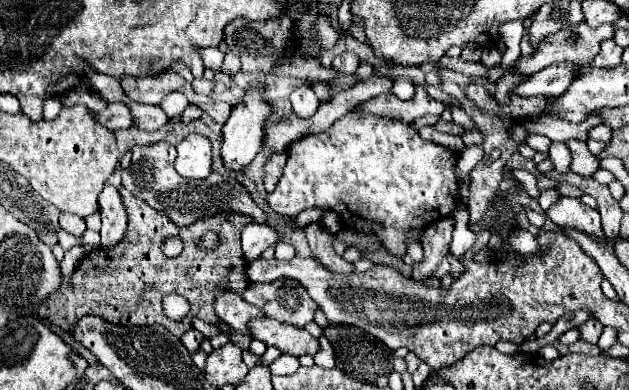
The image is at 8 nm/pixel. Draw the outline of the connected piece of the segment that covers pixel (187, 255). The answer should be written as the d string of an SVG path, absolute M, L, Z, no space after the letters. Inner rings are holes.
M120 188L120 194L128 212L128 230L124 238L112 250L88 254L74 270L72 280L64 278L60 290L44 300L44 304L38 308L38 316L48 324L58 324L68 334L72 326L88 314L96 314L106 322L120 326L160 324L176 338L190 330L192 318L202 318L204 322L216 324L218 318L212 308L216 294L220 294L220 290L242 294L244 286L250 282L246 276L246 260L240 250L240 230L252 222L252 218L222 212L198 218L194 224L180 228L166 214L156 212L126 188ZM206 232L214 232L220 238L220 244L214 250L202 250L198 246L202 234ZM170 236L178 236L184 242L184 248L176 258L166 258L162 254L162 244ZM166 294L180 294L190 302L190 312L182 320L170 320L164 314L162 296Z

